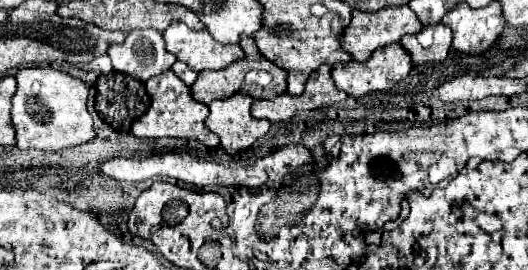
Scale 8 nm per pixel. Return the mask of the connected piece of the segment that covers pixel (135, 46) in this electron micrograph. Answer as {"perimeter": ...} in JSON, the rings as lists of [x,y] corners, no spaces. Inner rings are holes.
{"perimeter":[[[154,30],[128,32],[122,44],[112,44],[108,48],[108,56],[112,58],[114,70],[142,82],[170,70],[176,62],[176,58],[166,50],[162,34]]]}

